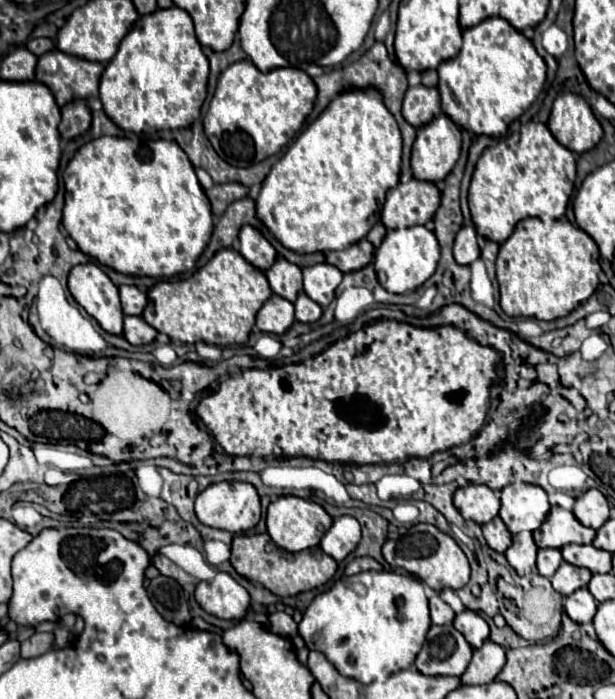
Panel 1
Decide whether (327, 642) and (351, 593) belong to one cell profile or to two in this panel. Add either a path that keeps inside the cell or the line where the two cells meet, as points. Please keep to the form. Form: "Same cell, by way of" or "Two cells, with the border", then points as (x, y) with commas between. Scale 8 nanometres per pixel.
Same cell, by way of (342, 618)

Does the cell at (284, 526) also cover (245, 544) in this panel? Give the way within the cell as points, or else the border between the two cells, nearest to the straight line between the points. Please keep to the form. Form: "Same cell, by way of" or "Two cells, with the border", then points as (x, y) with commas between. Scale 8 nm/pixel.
Two cells, with the border (267, 532), (281, 549), (288, 552), (299, 552), (311, 547), (320, 546)

